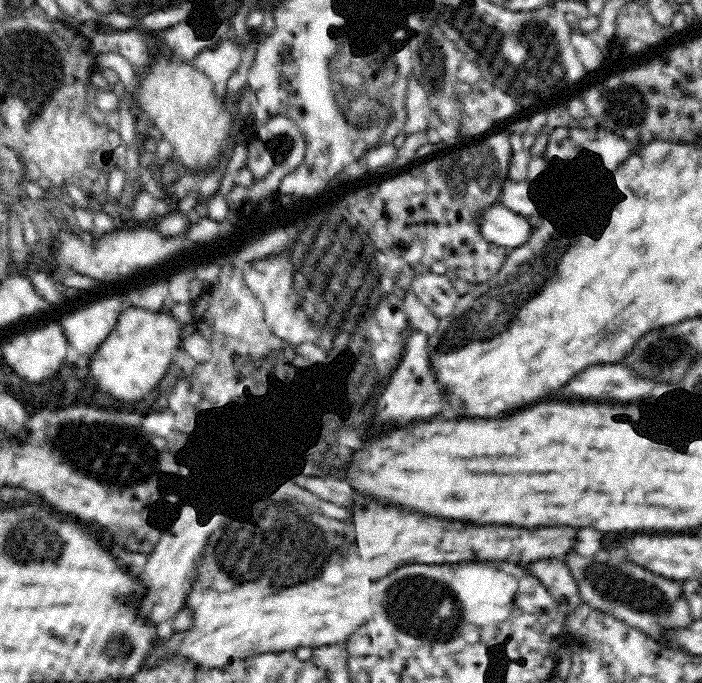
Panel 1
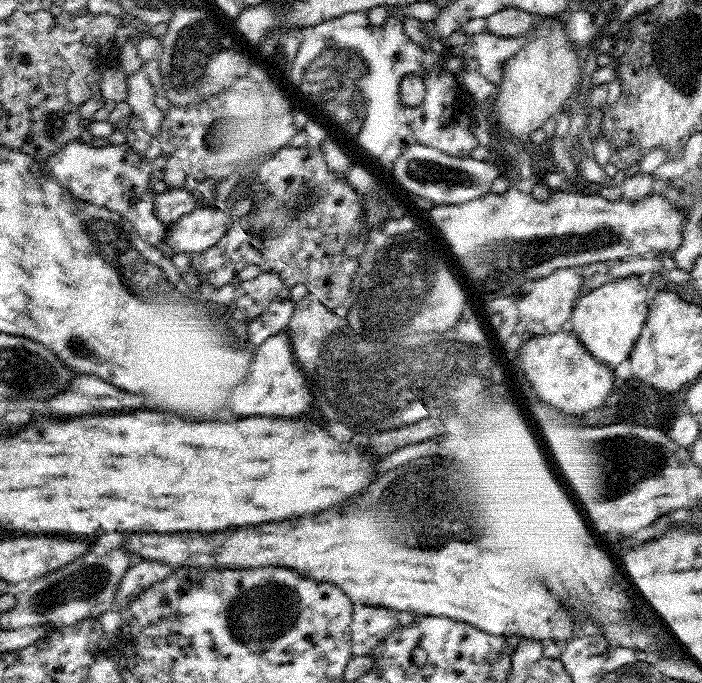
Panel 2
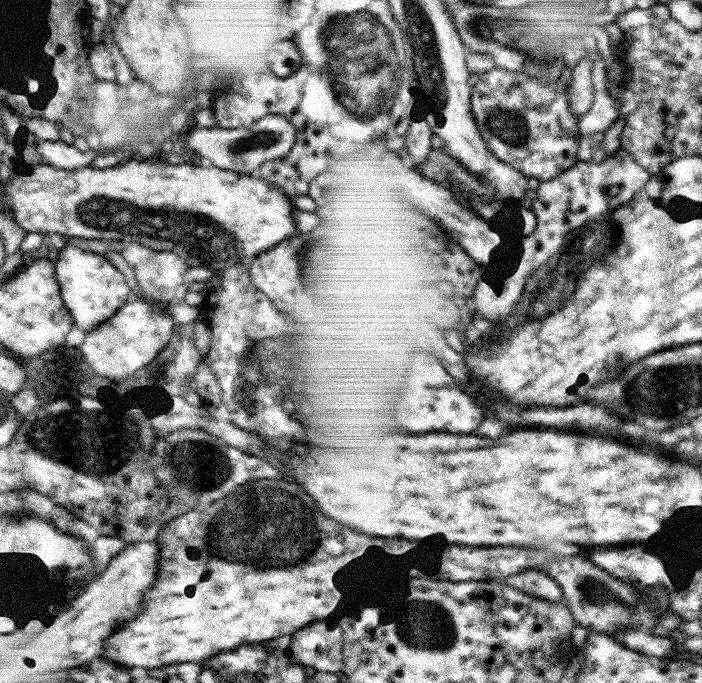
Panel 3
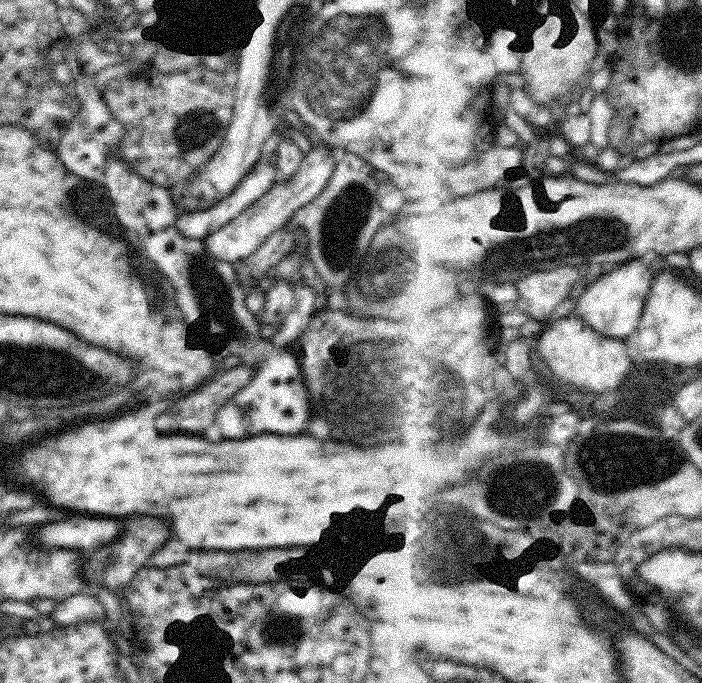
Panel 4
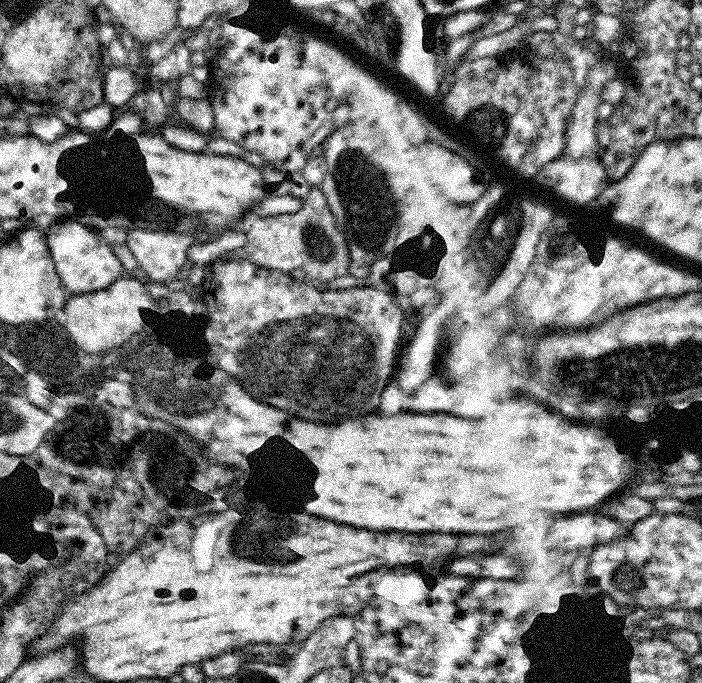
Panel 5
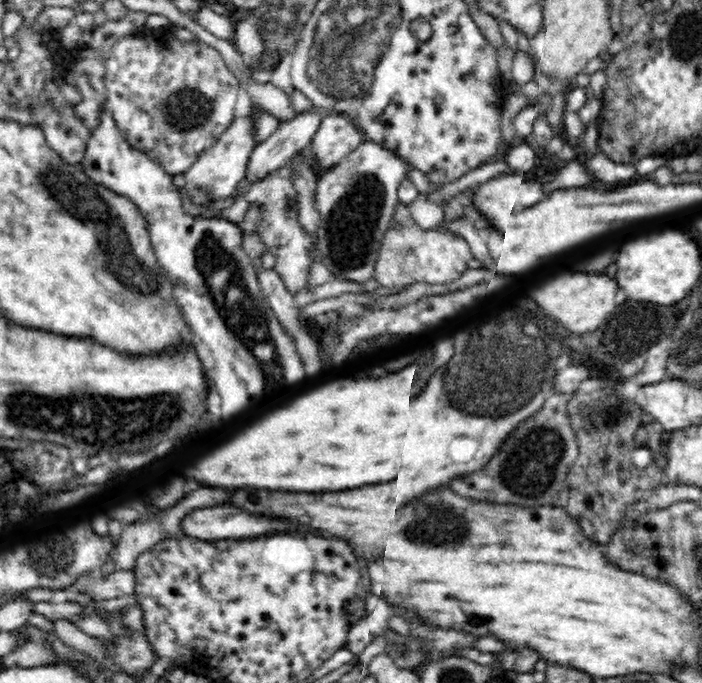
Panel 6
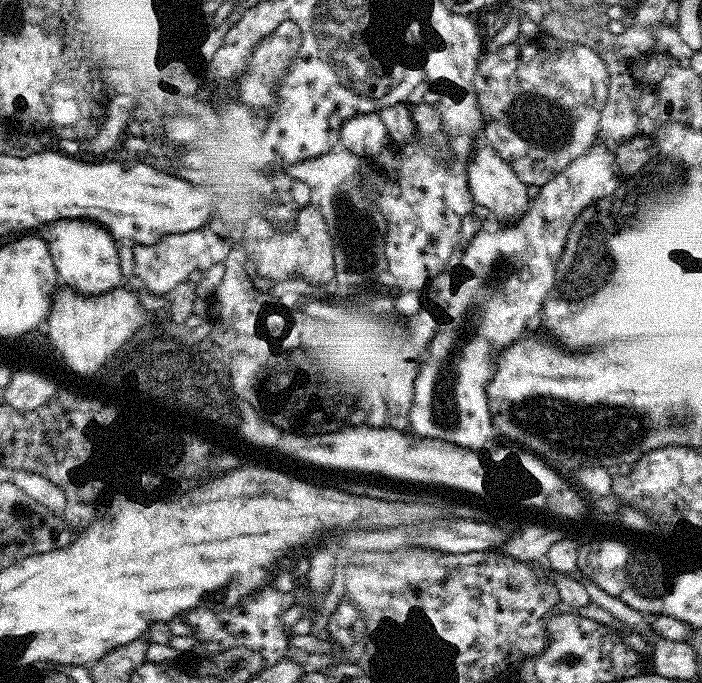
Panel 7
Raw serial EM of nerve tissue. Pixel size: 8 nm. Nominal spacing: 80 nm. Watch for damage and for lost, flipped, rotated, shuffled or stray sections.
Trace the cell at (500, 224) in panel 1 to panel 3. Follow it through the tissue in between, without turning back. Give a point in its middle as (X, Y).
(485, 243)

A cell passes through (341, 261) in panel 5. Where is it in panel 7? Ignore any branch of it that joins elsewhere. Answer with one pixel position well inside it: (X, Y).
(306, 251)

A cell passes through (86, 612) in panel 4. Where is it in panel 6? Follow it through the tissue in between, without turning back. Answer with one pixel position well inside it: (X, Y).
(121, 584)

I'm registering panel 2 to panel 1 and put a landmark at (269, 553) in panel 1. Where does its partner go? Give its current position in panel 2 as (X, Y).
(435, 515)

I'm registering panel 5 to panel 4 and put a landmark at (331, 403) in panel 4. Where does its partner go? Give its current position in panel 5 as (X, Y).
(370, 387)

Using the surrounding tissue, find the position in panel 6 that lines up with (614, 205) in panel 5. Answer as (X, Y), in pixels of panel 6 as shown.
(68, 192)

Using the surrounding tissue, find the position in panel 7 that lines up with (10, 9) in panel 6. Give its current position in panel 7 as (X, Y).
(696, 26)

